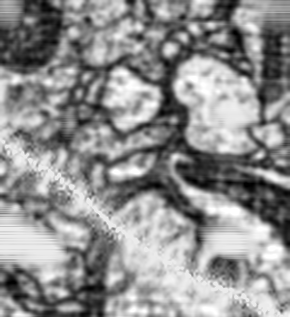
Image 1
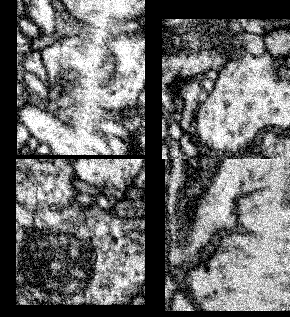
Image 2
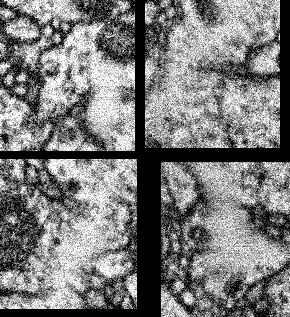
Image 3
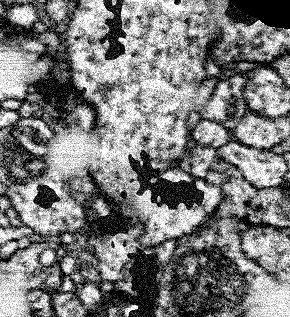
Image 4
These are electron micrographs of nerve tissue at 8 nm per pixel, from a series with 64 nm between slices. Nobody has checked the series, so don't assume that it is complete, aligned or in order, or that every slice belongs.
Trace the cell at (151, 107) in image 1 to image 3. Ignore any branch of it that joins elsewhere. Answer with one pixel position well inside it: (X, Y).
(79, 167)

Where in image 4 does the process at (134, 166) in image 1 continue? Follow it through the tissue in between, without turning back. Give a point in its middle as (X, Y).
(208, 131)

